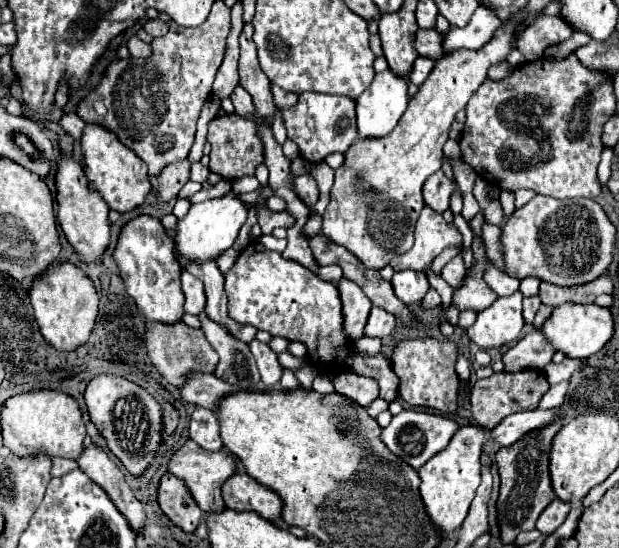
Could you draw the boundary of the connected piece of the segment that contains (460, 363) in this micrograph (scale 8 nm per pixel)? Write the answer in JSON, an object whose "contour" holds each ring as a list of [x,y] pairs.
{"contour":[[[461,354],[458,355],[458,358],[455,364],[455,369],[458,374],[460,383],[464,383],[468,381],[470,377],[469,362]]]}

